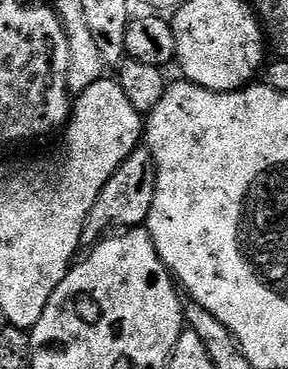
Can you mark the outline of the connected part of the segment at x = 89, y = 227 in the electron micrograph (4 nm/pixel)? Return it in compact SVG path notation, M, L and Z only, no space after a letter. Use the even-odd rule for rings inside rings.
M140 146L135 149L133 154L129 154L129 158L125 158L125 162L121 162L121 166L115 171L113 178L109 178L109 182L105 182L105 190L101 190L101 194L97 194L97 202L93 202L93 210L89 210L89 218L85 222L83 244L94 246L108 234L115 234L120 230L130 230L146 225L154 197L155 159L146 146Z

